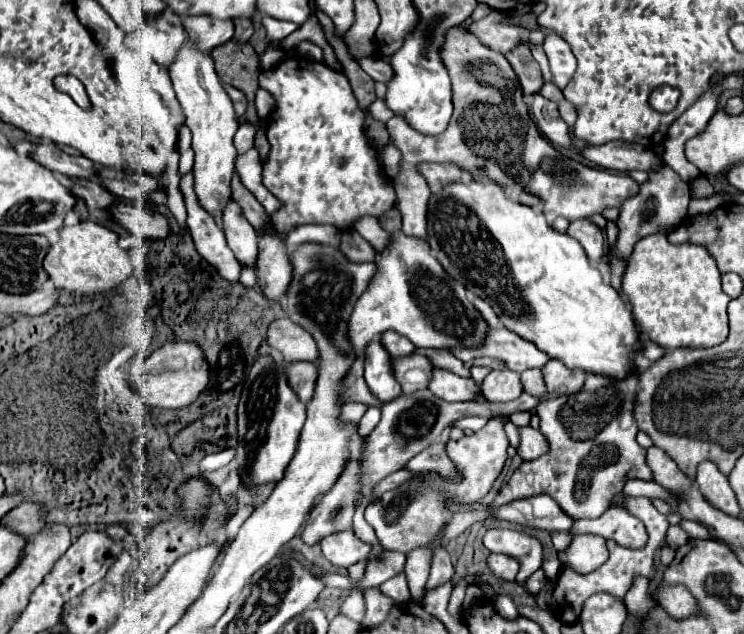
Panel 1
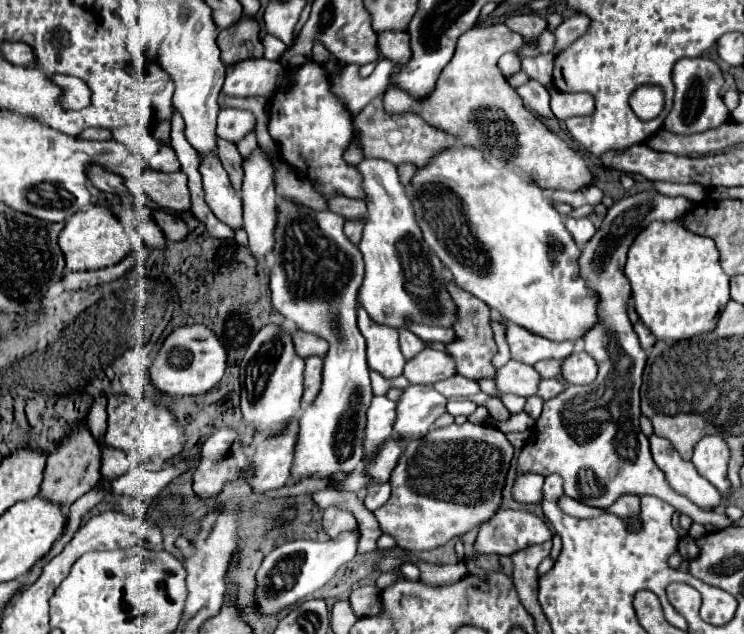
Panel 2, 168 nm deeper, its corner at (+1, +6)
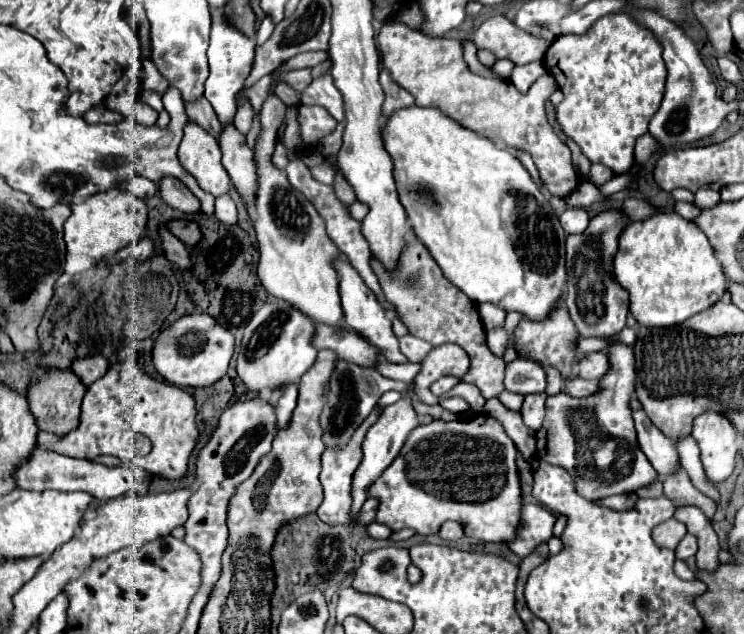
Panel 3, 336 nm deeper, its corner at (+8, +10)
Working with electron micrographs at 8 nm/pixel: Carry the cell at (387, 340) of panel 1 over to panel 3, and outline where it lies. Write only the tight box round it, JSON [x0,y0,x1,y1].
[400,334,430,362]

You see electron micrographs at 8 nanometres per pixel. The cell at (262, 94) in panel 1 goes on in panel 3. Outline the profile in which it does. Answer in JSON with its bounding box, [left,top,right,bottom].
[204,14,256,126]

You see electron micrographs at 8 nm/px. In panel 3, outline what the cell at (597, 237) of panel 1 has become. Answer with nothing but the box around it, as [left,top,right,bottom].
[560,208,588,234]

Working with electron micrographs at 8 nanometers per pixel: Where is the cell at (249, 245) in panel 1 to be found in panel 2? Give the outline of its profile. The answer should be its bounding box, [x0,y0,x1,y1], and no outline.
[199,154,243,230]

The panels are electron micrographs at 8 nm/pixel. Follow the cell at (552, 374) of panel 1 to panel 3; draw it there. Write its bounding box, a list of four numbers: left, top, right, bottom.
[578,352,608,380]

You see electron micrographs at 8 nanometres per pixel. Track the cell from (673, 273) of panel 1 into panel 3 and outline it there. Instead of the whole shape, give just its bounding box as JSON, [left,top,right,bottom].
[614,212,726,326]

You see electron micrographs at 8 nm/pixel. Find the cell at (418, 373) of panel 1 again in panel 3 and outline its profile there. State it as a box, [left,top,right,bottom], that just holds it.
[414,344,468,404]

